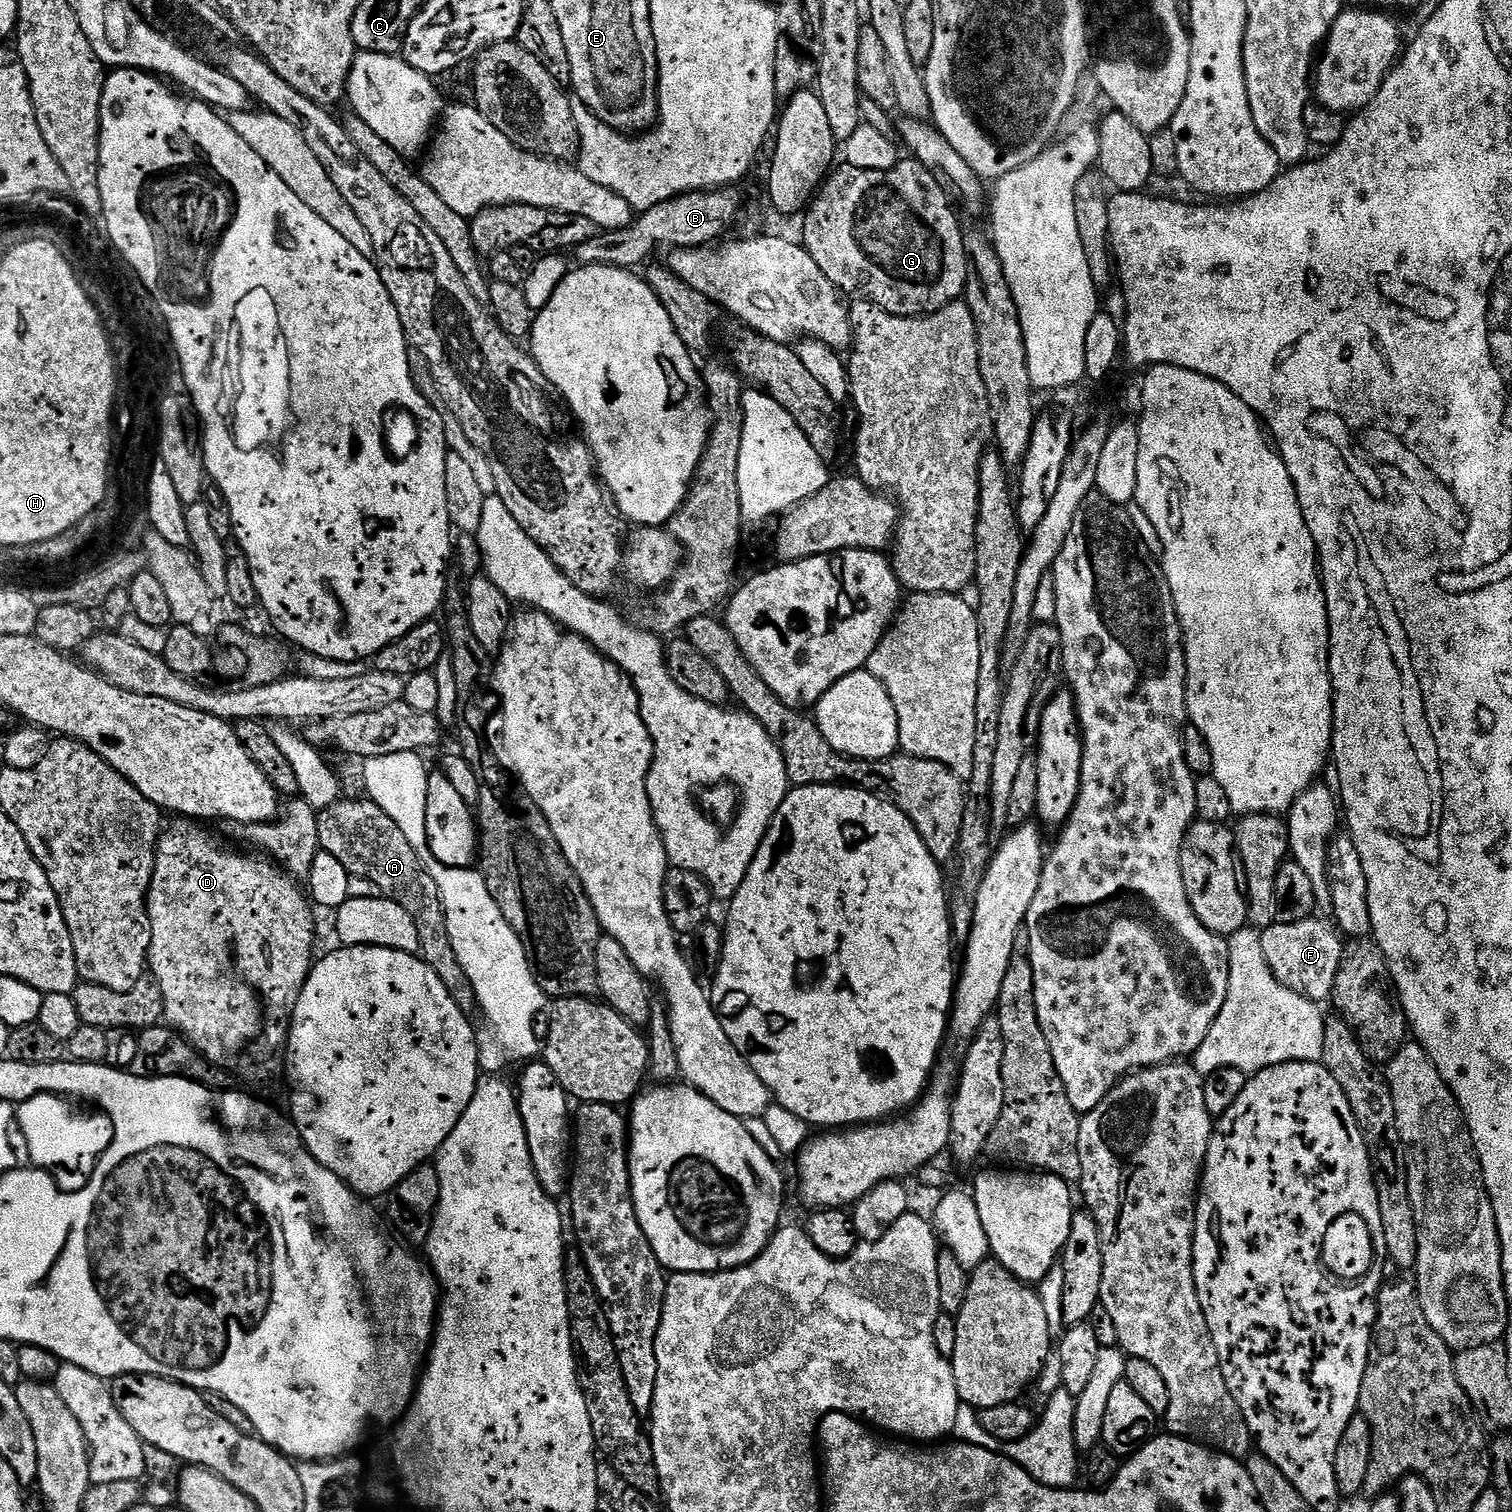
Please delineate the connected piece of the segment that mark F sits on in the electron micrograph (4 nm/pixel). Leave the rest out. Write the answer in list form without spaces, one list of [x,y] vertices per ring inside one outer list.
[[[1313,916],[1302,922],[1274,923],[1261,931],[1260,941],[1267,965],[1286,987],[1319,1004],[1331,997],[1343,956],[1344,940],[1329,919]]]

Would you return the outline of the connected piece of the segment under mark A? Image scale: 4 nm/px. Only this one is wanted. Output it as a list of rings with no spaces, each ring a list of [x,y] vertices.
[[[341,798],[317,813],[318,838],[321,851],[331,854],[345,866],[349,876],[356,876],[377,884],[385,899],[397,902],[418,926],[419,955],[442,978],[442,986],[450,990],[454,1002],[466,1013],[477,1011],[474,986],[454,954],[454,942],[450,942],[450,930],[446,930],[446,916],[441,892],[433,875],[418,858],[406,834],[381,807],[372,800],[347,800]]]

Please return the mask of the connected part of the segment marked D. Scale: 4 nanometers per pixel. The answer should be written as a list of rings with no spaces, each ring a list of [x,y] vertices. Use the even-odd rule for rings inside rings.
[[[176,822],[172,829],[165,831],[161,835],[159,845],[156,850],[156,865],[154,866],[154,874],[152,875],[152,881],[150,882],[150,890],[148,891],[148,917],[150,918],[150,930],[152,931],[152,937],[150,938],[150,950],[148,951],[148,968],[150,969],[151,979],[156,983],[157,986],[162,990],[162,1002],[164,1003],[164,1018],[163,1023],[169,1028],[175,1028],[176,1031],[180,1032],[185,1036],[187,1040],[199,1050],[202,1055],[206,1057],[211,1064],[216,1064],[220,1068],[227,1068],[229,1072],[235,1074],[237,1077],[240,1076],[248,1084],[261,1084],[262,1087],[268,1088],[271,1084],[276,1084],[286,1072],[286,1049],[288,1046],[288,1029],[292,1027],[292,1015],[294,1010],[298,1006],[298,998],[302,994],[304,984],[308,980],[308,974],[312,970],[314,963],[314,955],[312,956],[312,947],[316,944],[316,920],[312,917],[314,913],[313,905],[310,903],[309,897],[306,895],[305,889],[300,888],[295,879],[289,876],[275,860],[269,858],[264,854],[252,854],[256,856],[239,856],[236,852],[220,852],[220,844],[207,832],[207,827],[201,826],[196,822]]]

